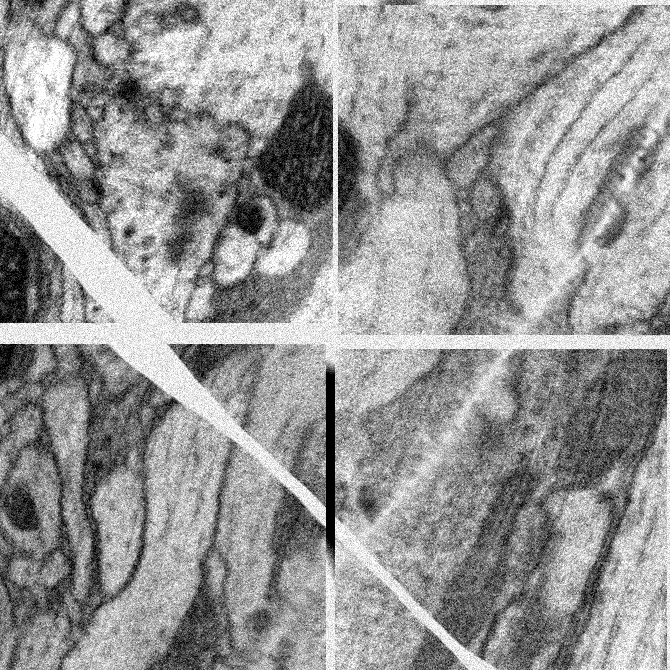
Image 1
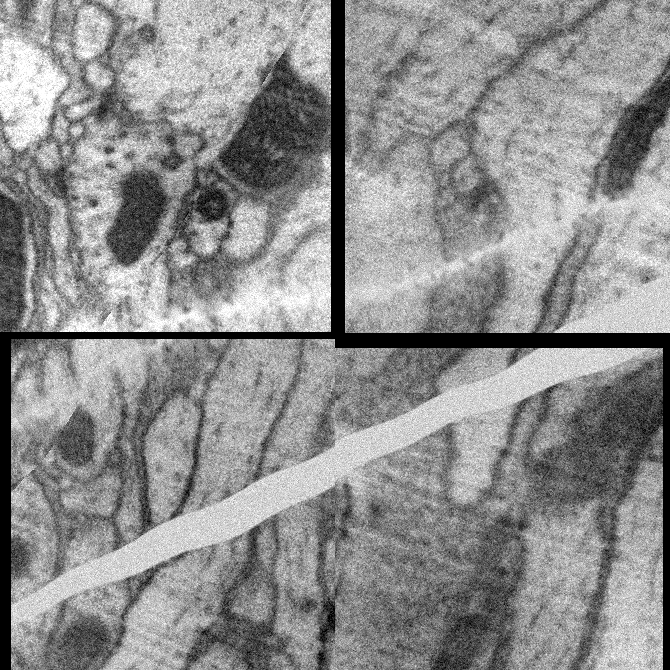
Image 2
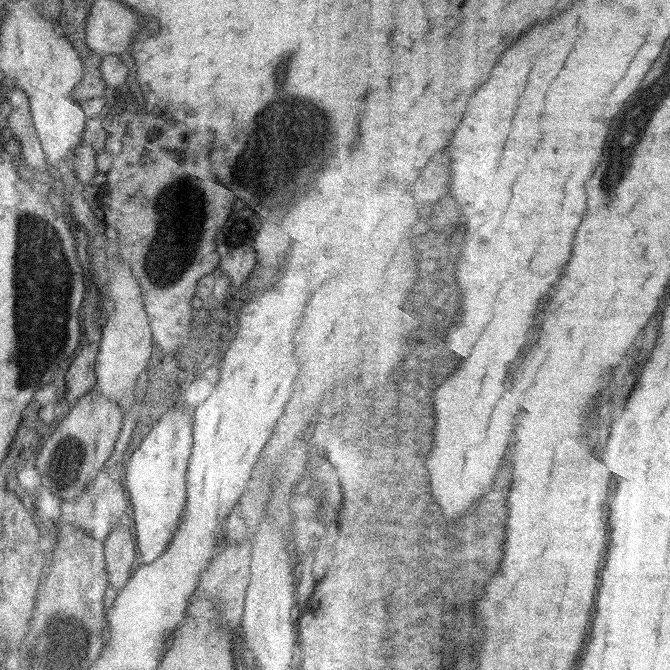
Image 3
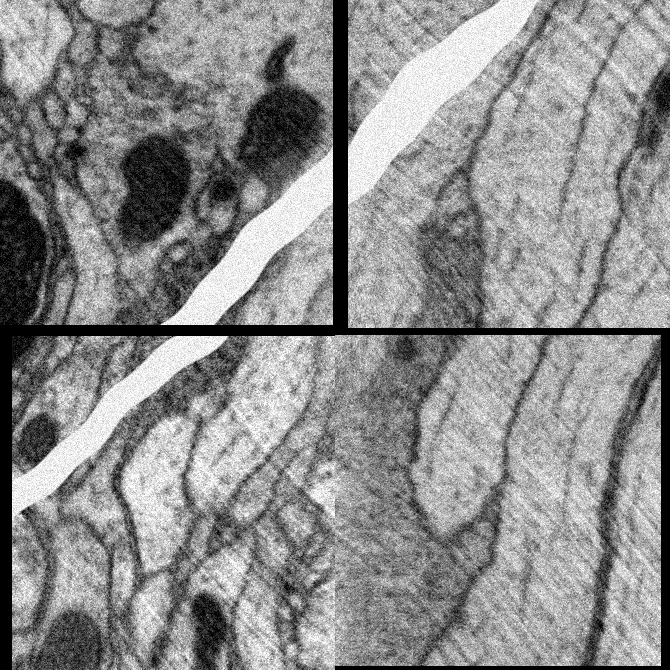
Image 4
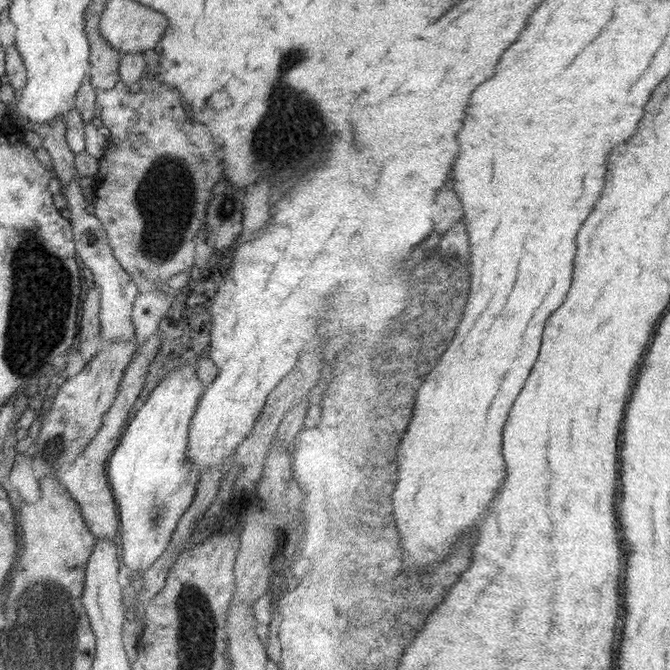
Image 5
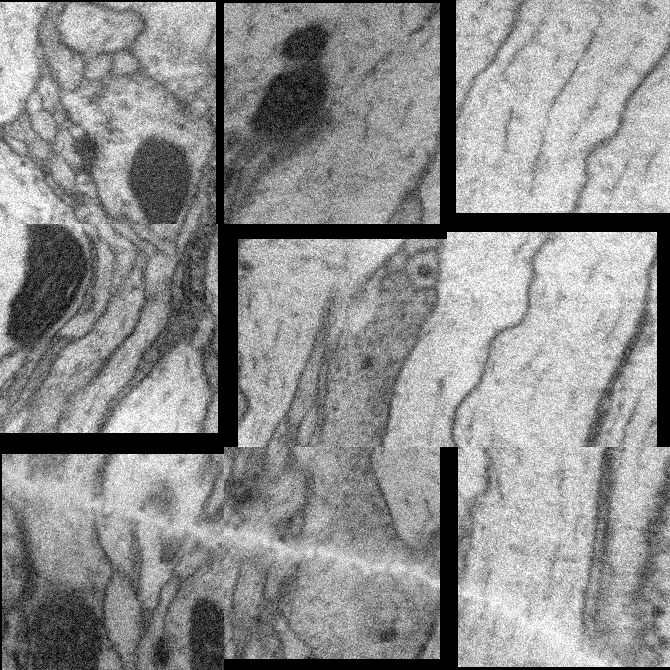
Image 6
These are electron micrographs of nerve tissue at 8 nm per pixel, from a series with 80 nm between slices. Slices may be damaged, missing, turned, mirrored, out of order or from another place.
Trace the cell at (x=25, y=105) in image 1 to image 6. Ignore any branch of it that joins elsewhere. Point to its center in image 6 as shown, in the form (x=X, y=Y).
(x=0, y=13)

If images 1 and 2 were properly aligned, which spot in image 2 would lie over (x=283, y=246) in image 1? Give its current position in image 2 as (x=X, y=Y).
(x=247, y=234)

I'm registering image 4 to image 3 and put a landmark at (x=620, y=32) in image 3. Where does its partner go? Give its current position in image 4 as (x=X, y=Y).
(x=650, y=5)

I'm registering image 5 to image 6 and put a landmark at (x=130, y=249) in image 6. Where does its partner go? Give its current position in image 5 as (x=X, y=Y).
(x=123, y=281)

